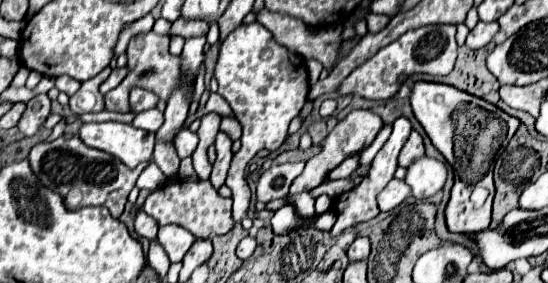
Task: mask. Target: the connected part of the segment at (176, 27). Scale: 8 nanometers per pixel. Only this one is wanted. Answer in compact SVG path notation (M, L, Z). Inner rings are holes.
M178 19L172 23L170 27L170 37L178 35L178 37L194 37L196 33L208 33L208 23L206 21L188 21L188 19Z

